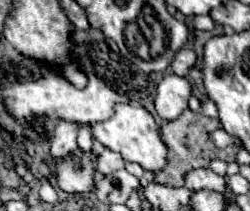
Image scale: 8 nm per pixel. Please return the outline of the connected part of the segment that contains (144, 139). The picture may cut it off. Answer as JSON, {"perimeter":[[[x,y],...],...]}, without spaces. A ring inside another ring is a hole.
{"perimeter":[[[118,104],[114,106],[114,116],[108,118],[106,122],[98,122],[90,126],[92,138],[106,146],[108,150],[114,150],[122,154],[124,160],[128,162],[138,162],[144,170],[158,172],[166,166],[166,146],[160,140],[158,124],[154,122],[154,116],[144,108],[144,106],[132,106],[132,104]]]}

